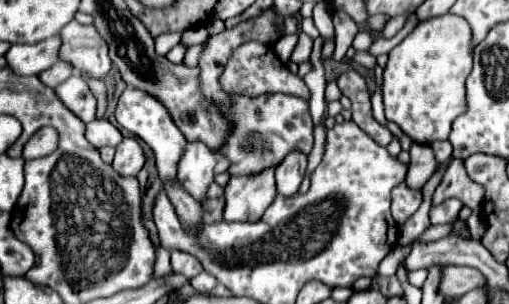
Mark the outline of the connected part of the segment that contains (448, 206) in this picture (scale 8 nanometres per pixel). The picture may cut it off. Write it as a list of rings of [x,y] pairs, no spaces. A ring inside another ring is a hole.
[[[449,198],[449,200],[445,200],[443,204],[439,204],[439,206],[431,206],[431,210],[429,210],[429,220],[431,220],[431,224],[433,226],[437,226],[437,224],[453,224],[453,222],[457,222],[457,214],[459,214],[459,210],[461,210],[461,200],[455,200],[455,198]]]

